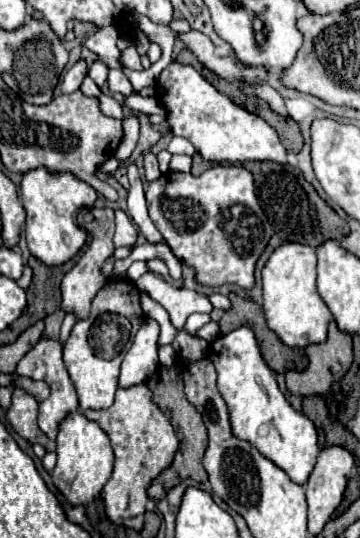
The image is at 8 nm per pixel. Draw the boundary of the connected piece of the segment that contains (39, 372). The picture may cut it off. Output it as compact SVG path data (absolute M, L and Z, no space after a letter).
M40 339L18 363L18 369L16 369L18 375L22 377L30 377L30 379L38 379L38 381L44 381L48 383L50 387L50 397L46 401L40 403L40 413L38 413L38 425L40 429L50 437L50 439L56 439L58 435L58 427L60 423L78 409L78 397L76 397L76 391L74 391L74 385L70 381L70 375L64 367L64 361L62 361L62 345L58 341L52 341L52 339Z

